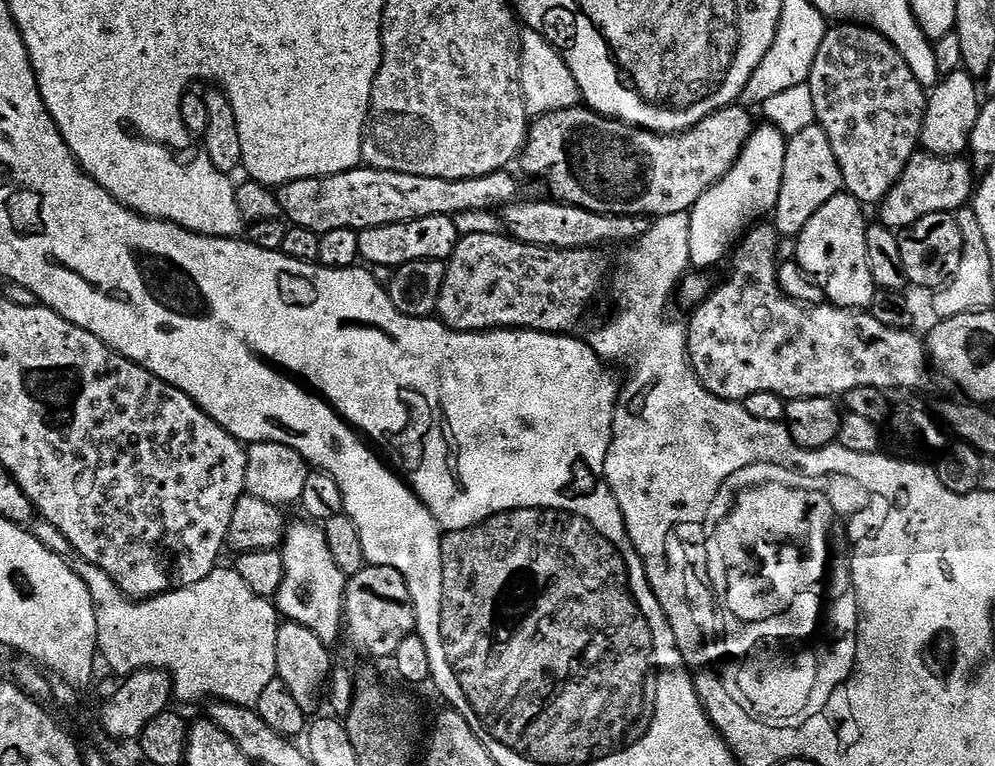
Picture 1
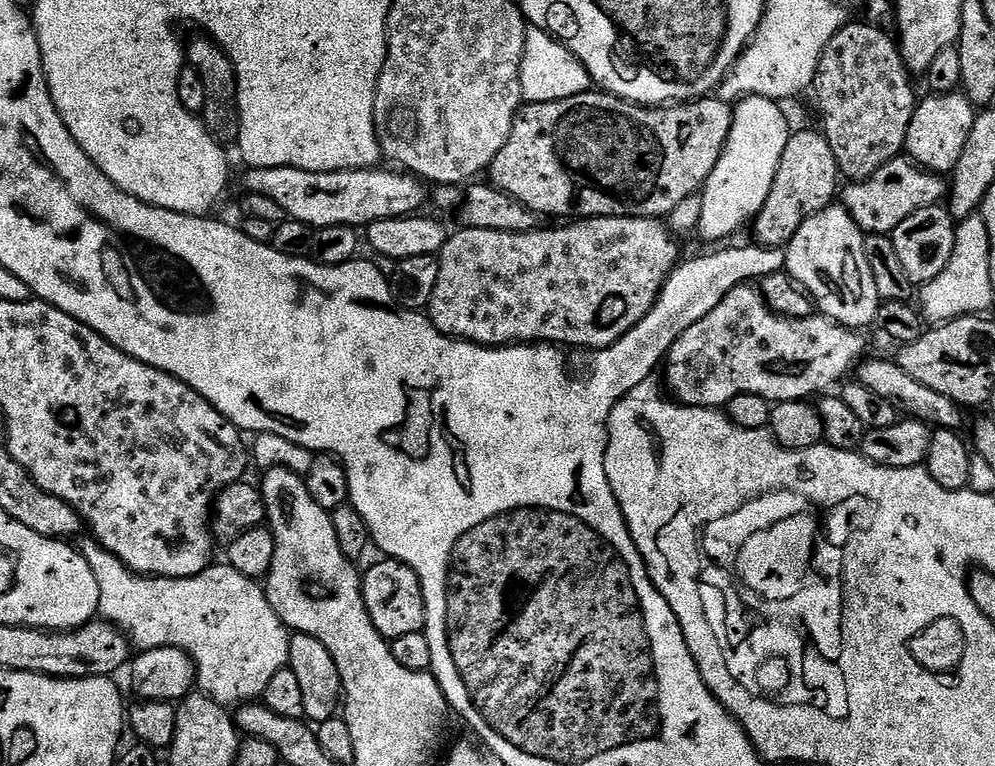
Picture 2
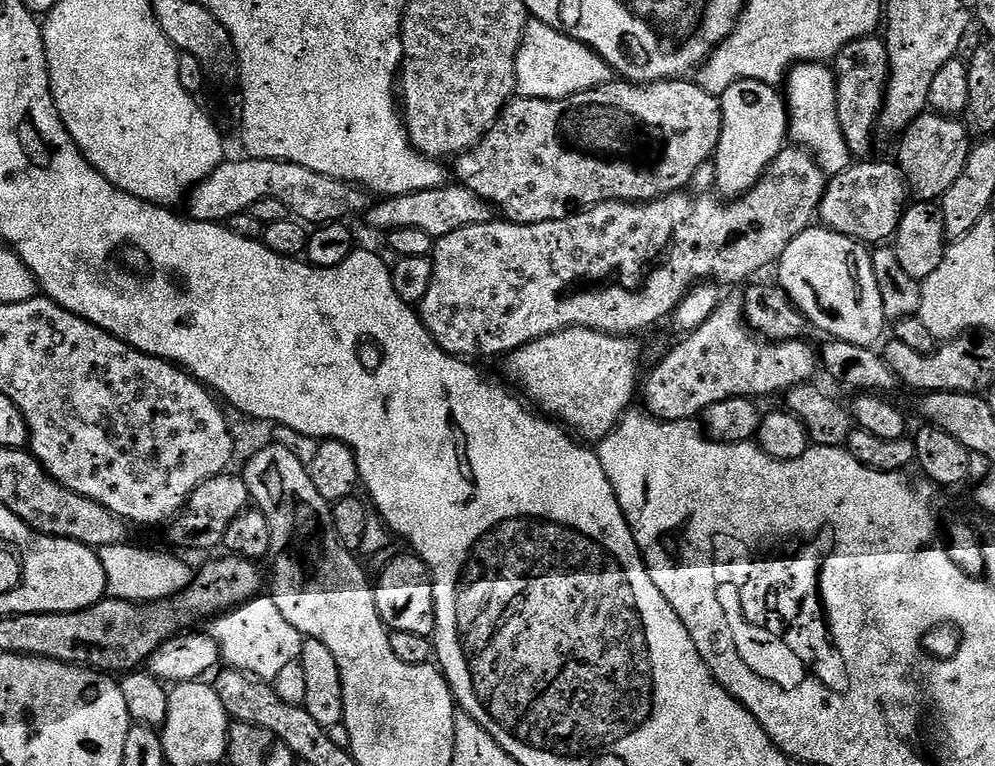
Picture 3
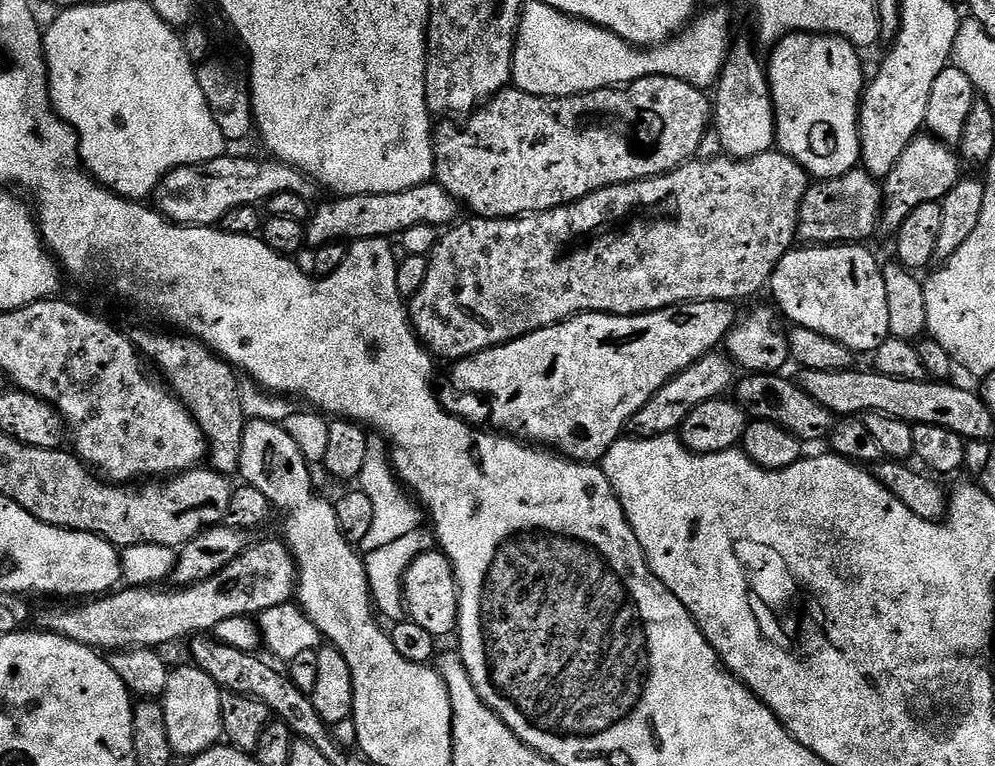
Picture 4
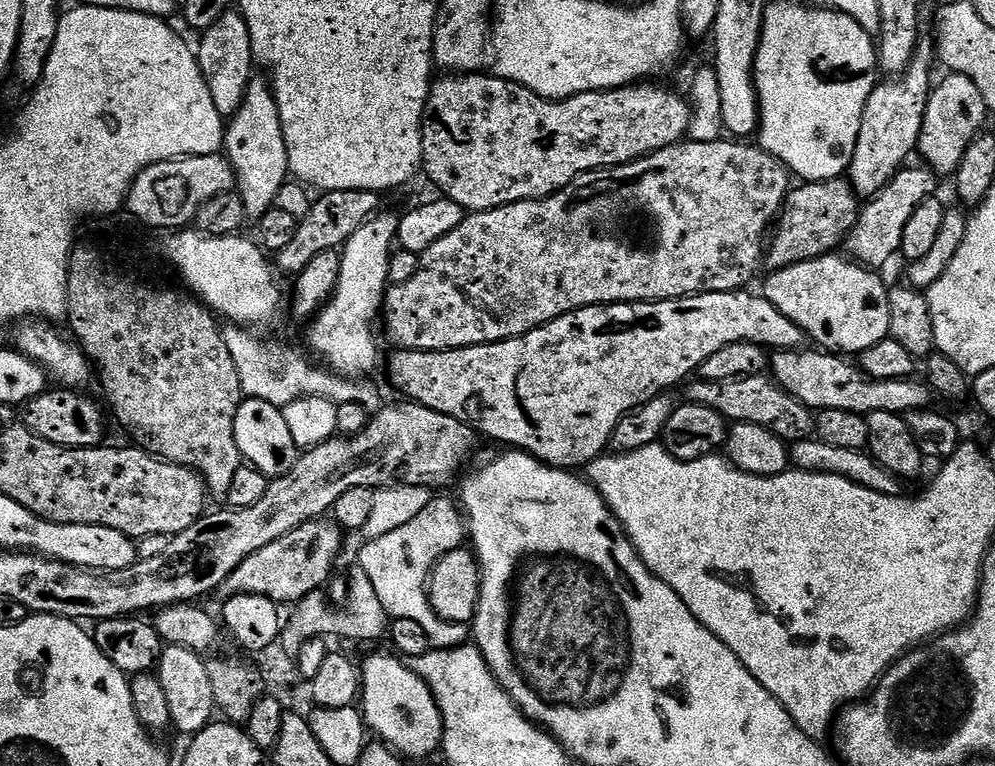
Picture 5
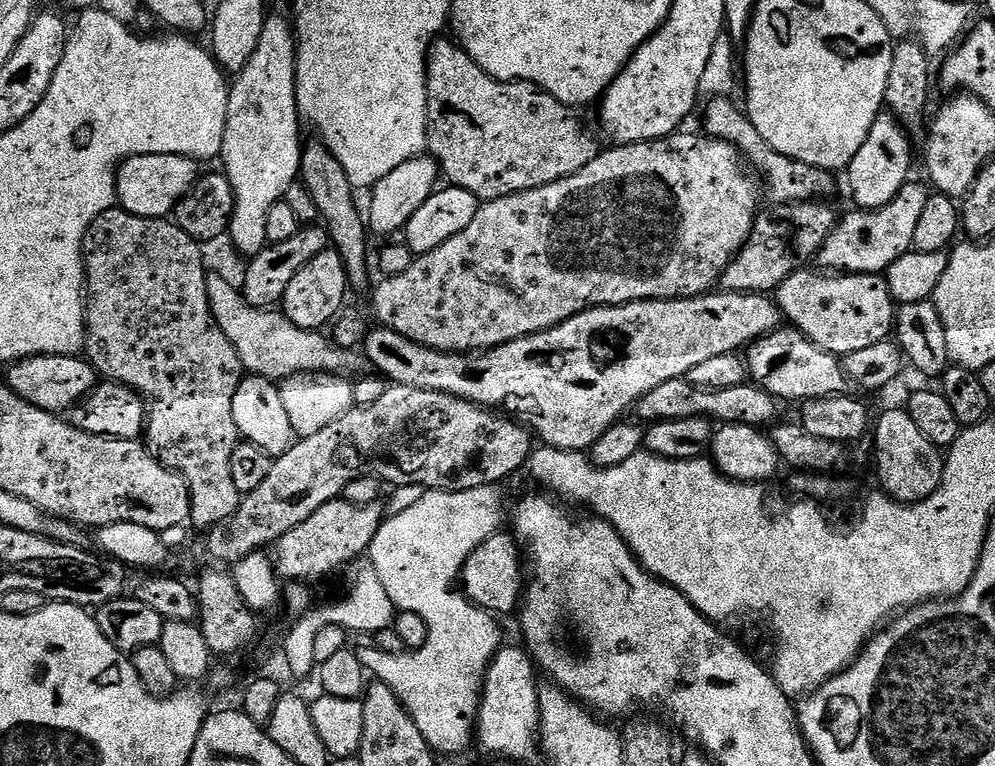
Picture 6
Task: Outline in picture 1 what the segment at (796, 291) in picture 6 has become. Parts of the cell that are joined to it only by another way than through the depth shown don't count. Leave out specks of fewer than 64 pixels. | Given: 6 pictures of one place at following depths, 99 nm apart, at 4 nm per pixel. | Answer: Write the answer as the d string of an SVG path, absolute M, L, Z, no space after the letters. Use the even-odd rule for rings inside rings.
M841 190L795 237L796 263L822 286L824 299L837 308L864 310L872 303L878 291L874 278L870 278L870 266L866 262L866 219L865 209L853 196Z

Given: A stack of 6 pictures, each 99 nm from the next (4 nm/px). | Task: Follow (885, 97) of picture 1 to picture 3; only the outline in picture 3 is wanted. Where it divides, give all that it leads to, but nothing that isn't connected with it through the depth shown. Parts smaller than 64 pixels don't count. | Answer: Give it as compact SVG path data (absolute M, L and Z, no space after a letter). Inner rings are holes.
M879 35L863 36L846 46L836 55L834 61L836 74L836 93L838 94L838 118L842 126L842 138L846 138L846 146L853 157L868 158L873 155L872 139L878 136L880 111L884 109L884 95L888 89L888 75L890 74L890 58L888 46Z

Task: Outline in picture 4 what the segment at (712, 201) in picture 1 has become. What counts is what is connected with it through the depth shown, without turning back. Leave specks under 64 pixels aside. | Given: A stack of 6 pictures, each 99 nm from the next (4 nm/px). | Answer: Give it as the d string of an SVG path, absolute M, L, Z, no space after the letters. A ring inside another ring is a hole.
M738 40L729 47L714 85L714 131L720 136L721 146L727 155L745 160L773 151L776 144L776 109L772 106L772 91L768 88L765 65L756 57L750 41Z

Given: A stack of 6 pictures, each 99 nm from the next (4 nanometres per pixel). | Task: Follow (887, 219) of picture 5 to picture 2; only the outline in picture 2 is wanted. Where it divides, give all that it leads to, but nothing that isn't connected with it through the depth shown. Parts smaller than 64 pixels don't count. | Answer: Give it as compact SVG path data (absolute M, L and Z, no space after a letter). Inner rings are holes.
M960 90L928 94L925 100L923 97L914 110L914 118L910 118L910 130L906 130L904 152L908 159L927 172L951 174L962 158L962 150L966 150L977 111Z

